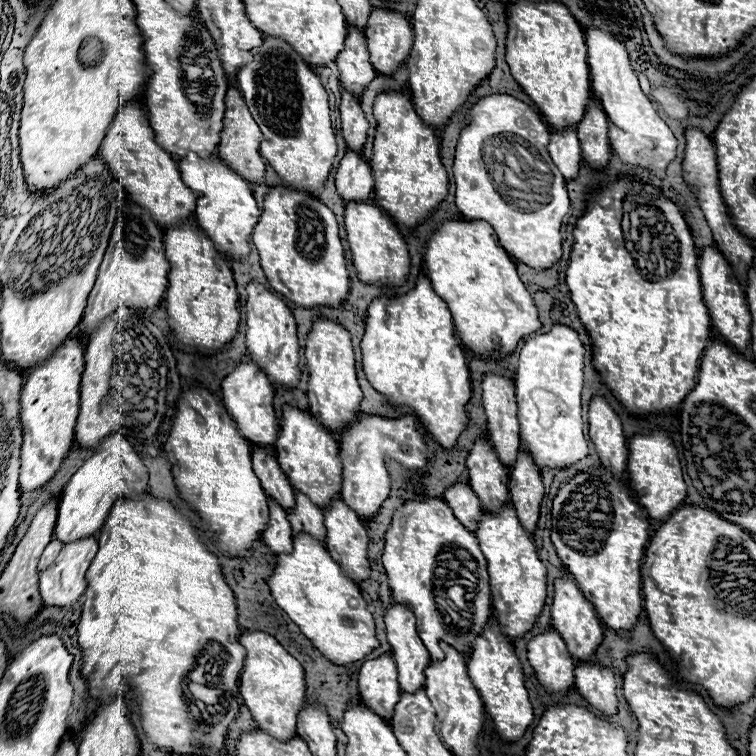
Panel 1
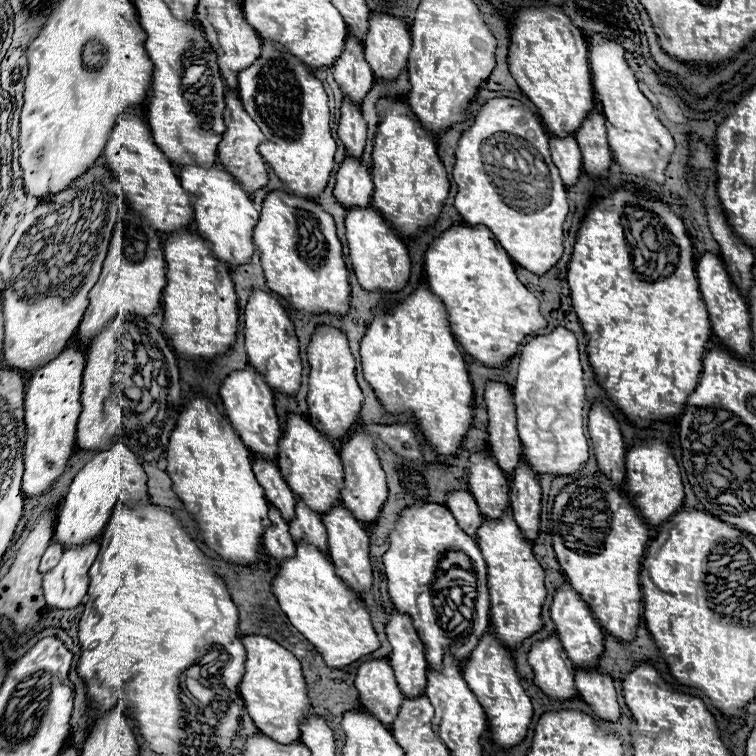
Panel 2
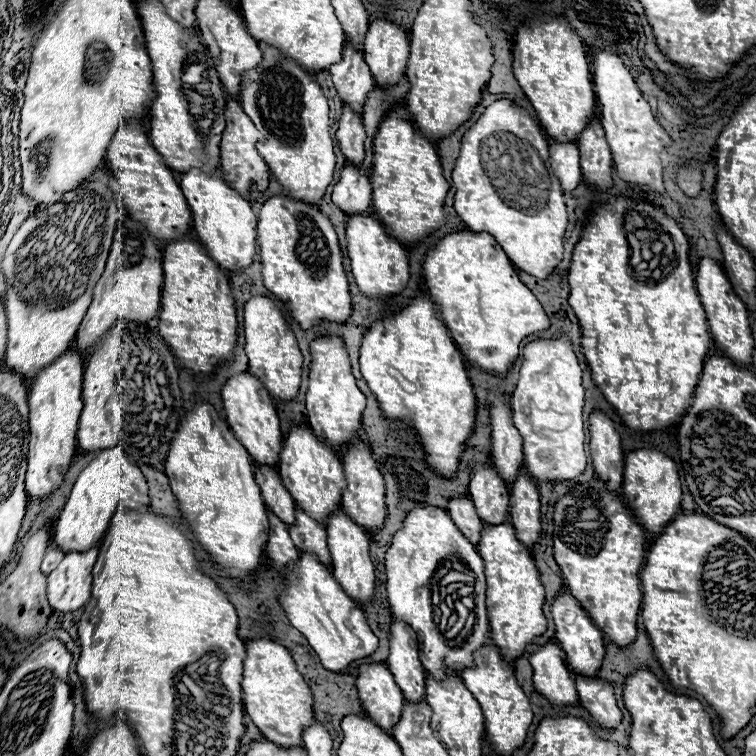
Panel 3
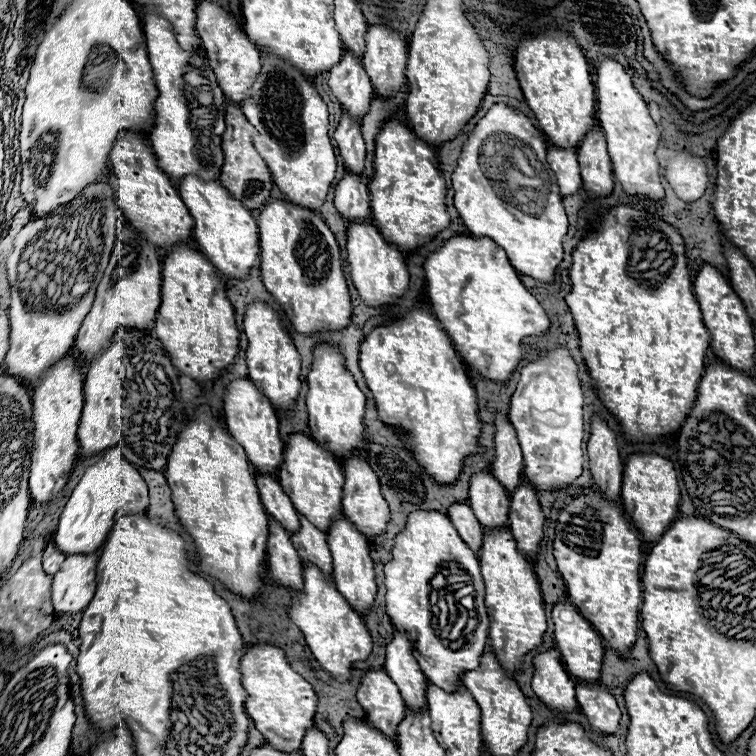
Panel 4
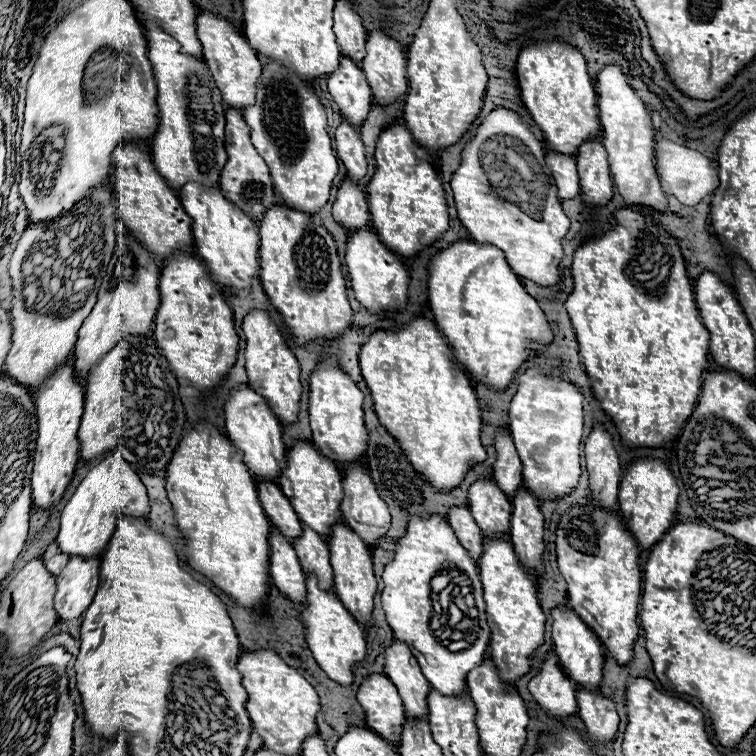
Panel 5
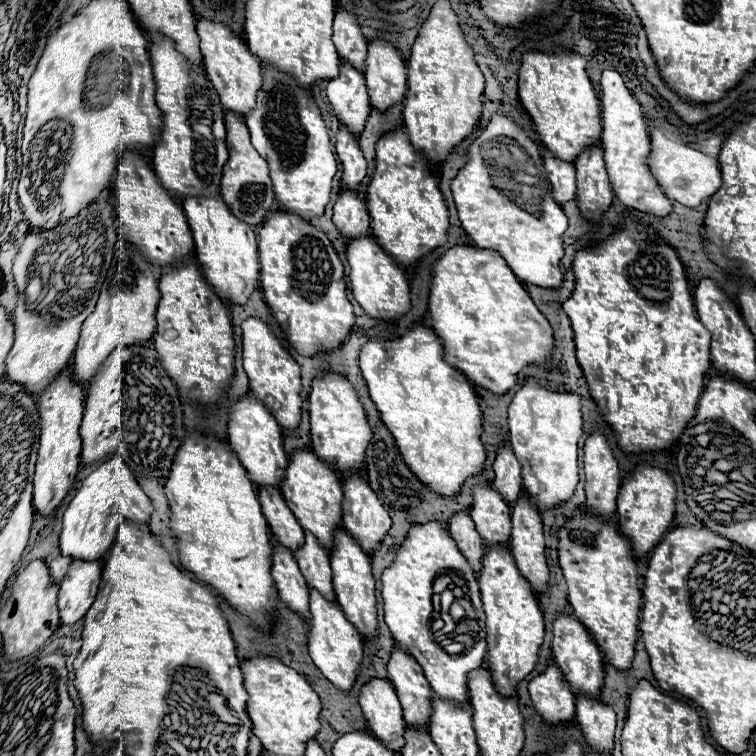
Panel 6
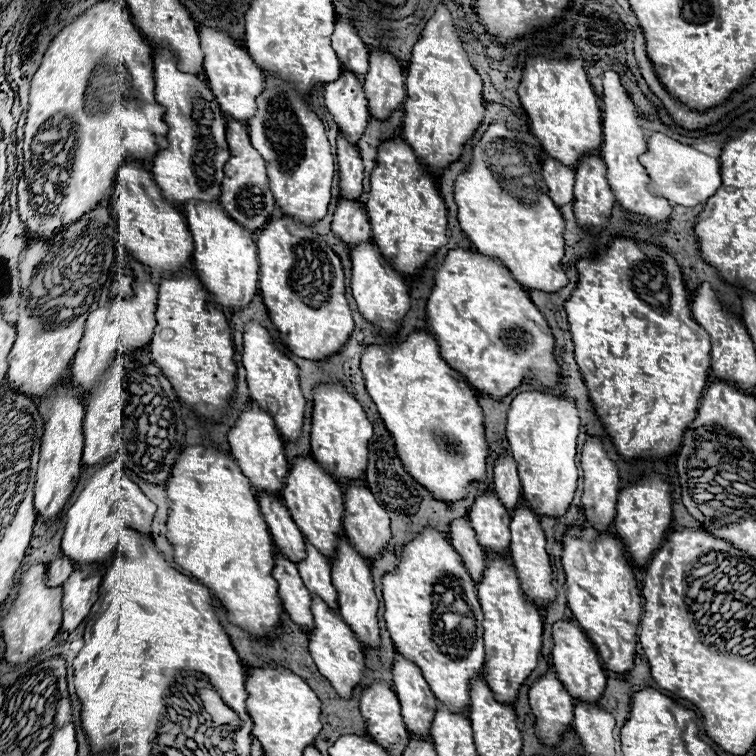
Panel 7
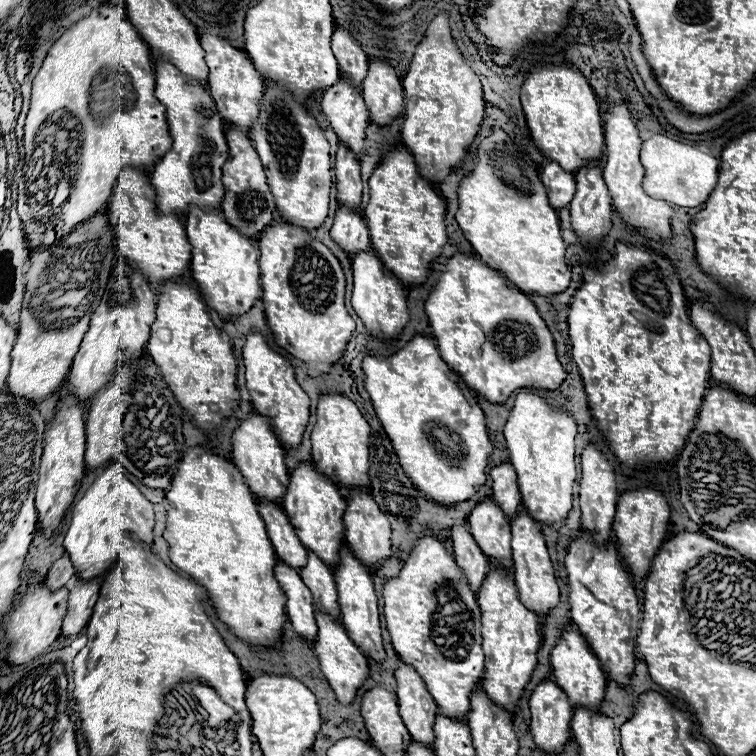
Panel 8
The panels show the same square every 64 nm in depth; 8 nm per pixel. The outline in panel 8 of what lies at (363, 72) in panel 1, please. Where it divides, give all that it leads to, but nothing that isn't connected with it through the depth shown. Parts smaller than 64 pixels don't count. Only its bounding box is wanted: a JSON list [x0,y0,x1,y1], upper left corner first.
[322,78,370,158]

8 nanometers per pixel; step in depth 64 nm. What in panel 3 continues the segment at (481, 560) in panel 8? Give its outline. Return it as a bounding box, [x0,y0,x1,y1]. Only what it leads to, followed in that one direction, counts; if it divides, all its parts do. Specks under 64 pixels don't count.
[446,496,482,544]

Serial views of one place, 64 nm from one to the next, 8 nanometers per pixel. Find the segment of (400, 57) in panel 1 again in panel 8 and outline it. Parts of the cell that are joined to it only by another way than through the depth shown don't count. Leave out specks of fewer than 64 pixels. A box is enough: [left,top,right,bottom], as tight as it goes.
[362,60,404,126]

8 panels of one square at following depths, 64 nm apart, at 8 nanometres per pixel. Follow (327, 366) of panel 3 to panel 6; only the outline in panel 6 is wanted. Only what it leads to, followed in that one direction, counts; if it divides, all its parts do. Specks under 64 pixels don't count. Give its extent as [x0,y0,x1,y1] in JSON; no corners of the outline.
[310,372,372,472]

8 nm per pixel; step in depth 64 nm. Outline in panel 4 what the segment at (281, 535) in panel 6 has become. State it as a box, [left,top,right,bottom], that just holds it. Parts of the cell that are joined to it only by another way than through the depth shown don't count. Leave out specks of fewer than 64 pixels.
[256,474,300,534]

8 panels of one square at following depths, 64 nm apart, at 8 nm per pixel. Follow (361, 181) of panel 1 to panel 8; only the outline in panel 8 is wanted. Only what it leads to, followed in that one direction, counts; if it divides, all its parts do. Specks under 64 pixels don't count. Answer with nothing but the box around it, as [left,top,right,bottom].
[330,206,370,254]

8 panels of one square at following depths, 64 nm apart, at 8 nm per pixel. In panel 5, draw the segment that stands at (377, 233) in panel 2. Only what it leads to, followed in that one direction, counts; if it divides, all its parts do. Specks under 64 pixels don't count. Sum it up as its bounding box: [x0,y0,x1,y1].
[346,230,408,312]

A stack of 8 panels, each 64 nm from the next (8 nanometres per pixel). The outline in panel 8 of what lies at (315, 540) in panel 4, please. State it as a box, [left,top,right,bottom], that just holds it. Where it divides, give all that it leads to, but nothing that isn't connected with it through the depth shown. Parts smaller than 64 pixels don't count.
[300,550,340,616]

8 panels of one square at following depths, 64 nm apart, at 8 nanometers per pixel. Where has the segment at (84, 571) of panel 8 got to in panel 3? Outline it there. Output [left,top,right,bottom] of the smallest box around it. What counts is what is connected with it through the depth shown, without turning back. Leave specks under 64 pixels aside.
[54,444,150,548]

